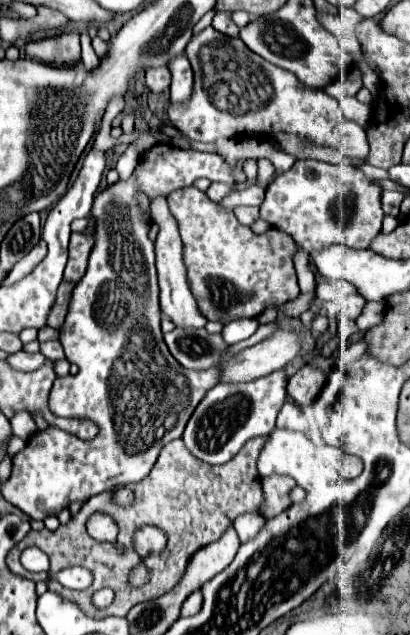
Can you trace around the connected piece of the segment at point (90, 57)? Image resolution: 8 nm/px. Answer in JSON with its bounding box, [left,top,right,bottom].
[82,33,100,71]

